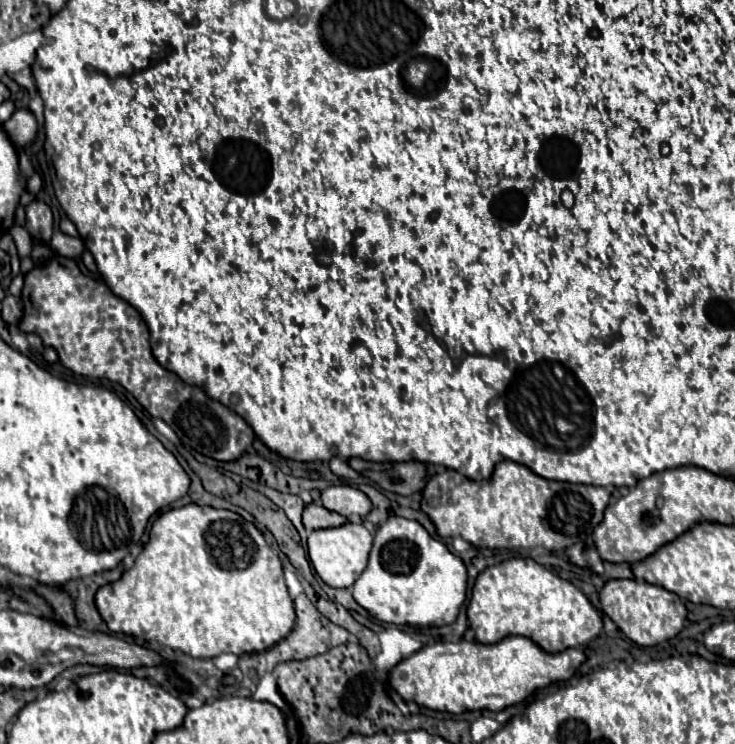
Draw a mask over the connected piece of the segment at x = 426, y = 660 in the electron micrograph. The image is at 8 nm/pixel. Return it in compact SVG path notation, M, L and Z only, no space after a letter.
M519 635L505 637L491 645L477 641L435 641L401 659L393 667L391 691L395 691L403 701L413 701L417 705L455 715L483 709L501 711L509 705L525 701L535 689L569 679L585 657L587 655L581 647L565 649L561 653L547 653L531 639Z

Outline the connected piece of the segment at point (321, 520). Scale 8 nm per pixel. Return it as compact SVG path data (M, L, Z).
M309 503L303 509L303 525L305 525L307 531L327 529L327 527L339 527L343 523L347 523L347 519L343 515L339 515L335 511L329 511L323 505Z

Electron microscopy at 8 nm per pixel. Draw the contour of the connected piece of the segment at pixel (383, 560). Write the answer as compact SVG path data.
M391 517L377 529L369 565L353 585L353 599L377 621L411 627L453 623L465 597L467 569L463 561L433 539L421 523L405 517Z

